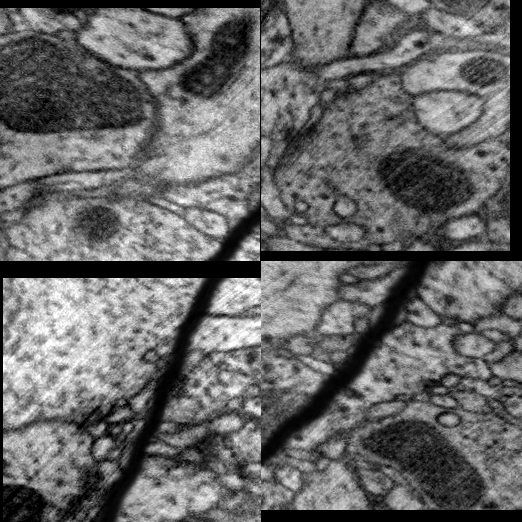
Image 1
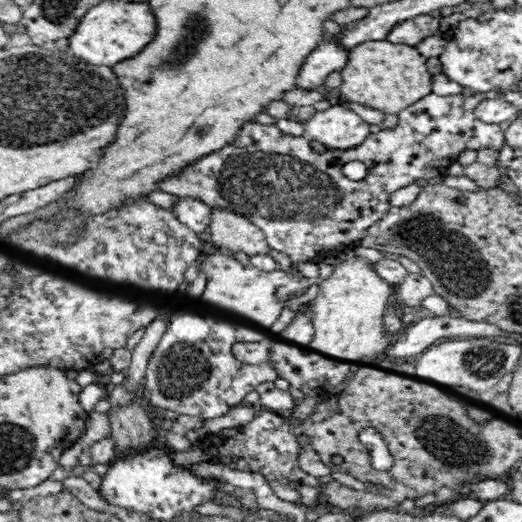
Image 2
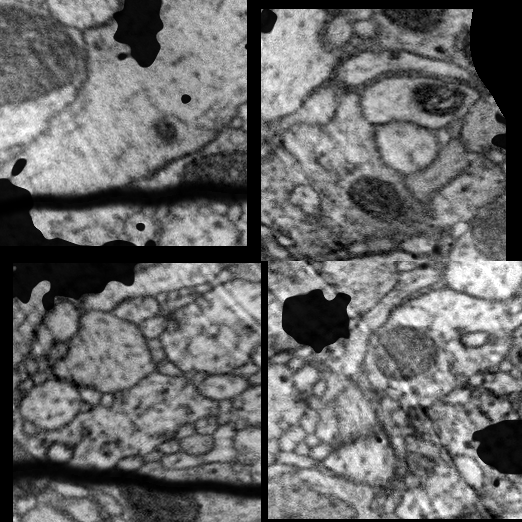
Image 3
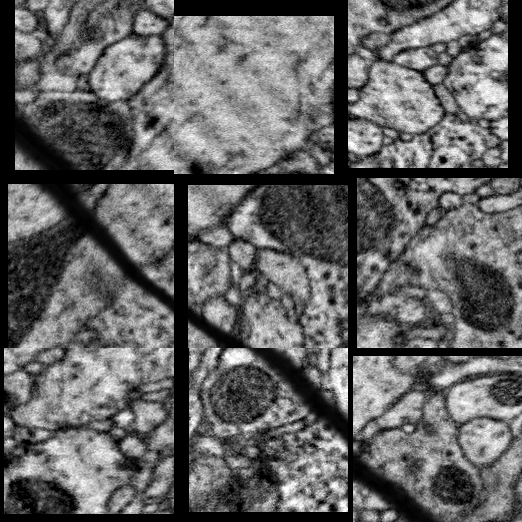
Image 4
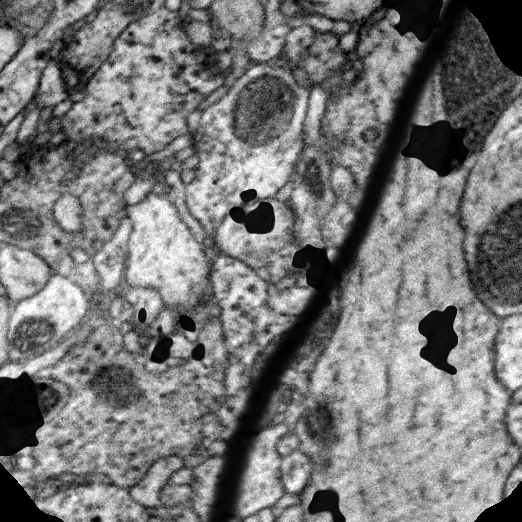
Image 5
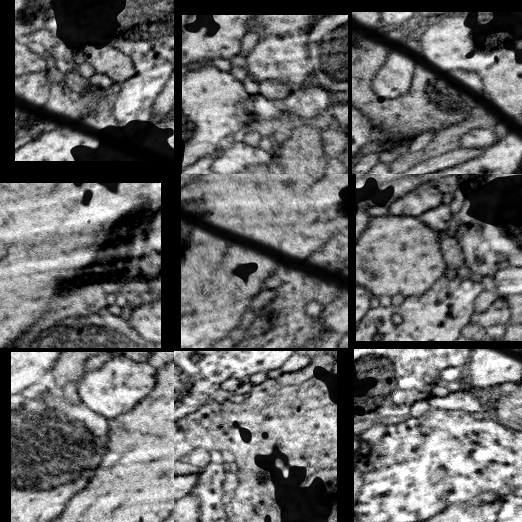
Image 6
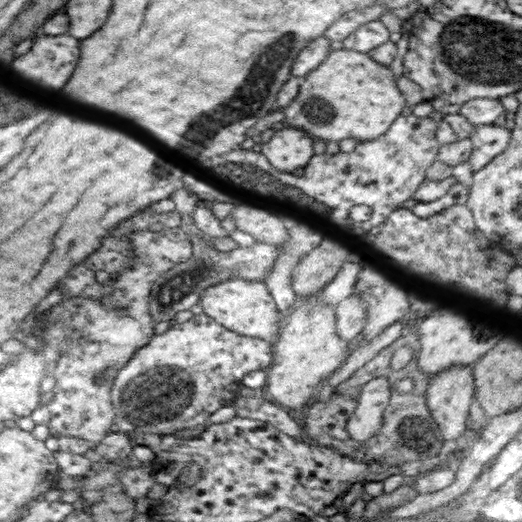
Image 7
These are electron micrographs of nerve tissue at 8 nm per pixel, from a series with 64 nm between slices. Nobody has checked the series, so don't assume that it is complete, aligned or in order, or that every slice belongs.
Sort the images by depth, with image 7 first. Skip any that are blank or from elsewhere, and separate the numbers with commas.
7, 6, 5, 4, 3, 2, 1

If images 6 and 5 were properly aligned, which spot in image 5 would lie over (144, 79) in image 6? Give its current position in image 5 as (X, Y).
(245, 306)

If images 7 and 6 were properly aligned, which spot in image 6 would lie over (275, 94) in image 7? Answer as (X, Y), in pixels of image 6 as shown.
(139, 261)

